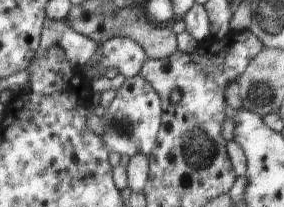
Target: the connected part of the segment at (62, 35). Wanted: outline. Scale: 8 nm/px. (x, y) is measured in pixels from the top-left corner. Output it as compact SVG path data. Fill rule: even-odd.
M48 19L41 35L39 53L33 61L37 61L54 46L60 46L66 52L67 60L78 68L91 64L100 51L100 44L76 31L68 19L59 21Z

